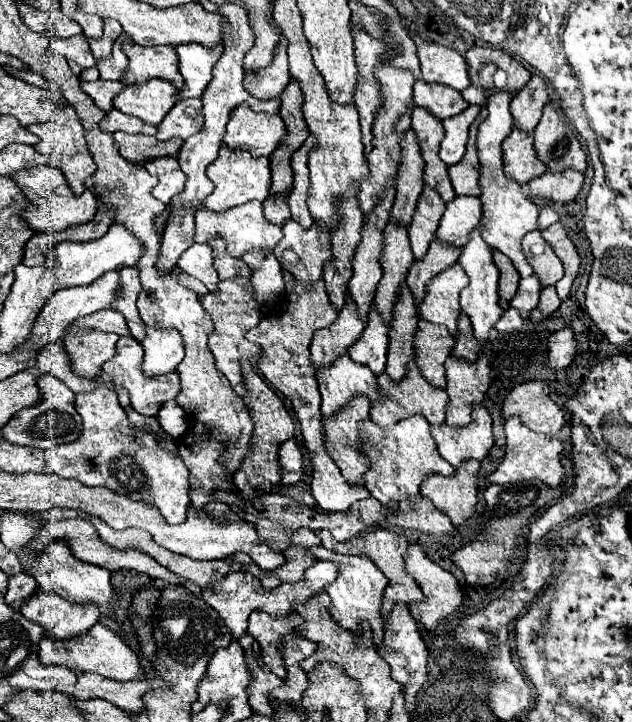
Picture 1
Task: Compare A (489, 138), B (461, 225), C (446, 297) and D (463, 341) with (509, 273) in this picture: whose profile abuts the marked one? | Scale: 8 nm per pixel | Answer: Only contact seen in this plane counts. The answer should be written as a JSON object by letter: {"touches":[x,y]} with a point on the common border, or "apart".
{"A":{"touches":[509,260]},"B":"apart","C":"apart","D":"apart"}

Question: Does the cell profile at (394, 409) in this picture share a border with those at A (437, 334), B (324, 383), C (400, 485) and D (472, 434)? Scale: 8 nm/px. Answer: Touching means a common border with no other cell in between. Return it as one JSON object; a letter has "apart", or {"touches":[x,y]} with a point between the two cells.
{"A":{"touches":[424,376]},"B":{"touches":[376,390]},"C":{"touches":[399,419]},"D":{"touches":[437,425]}}

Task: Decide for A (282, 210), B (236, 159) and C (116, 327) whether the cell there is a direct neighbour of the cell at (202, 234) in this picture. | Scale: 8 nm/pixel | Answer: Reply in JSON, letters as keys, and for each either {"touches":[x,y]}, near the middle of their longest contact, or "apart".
{"A":{"touches":[266,218]},"B":{"touches":[231,207]},"C":"apart"}

